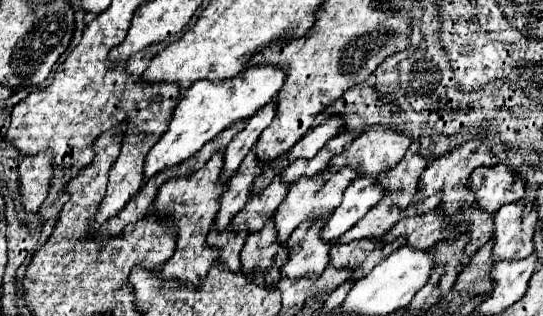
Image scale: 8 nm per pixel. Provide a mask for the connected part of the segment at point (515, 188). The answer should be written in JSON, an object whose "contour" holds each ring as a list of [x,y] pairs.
{"contour":[[[508,163],[476,167],[472,171],[472,191],[482,211],[496,213],[502,205],[524,197],[526,179],[516,177]]]}

